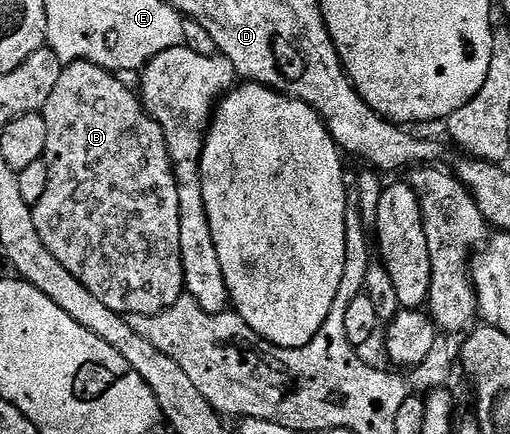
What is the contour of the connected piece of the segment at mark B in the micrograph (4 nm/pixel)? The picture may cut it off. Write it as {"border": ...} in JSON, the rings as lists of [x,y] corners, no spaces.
{"border":[[[81,59],[65,66],[55,76],[53,84],[49,86],[48,92],[45,94],[46,106],[40,109],[43,121],[46,124],[46,142],[44,146],[44,161],[46,163],[46,183],[40,197],[33,202],[34,222],[36,223],[36,231],[40,231],[40,239],[44,239],[44,247],[48,247],[48,251],[52,251],[52,255],[56,255],[56,259],[60,259],[60,263],[64,263],[64,267],[68,267],[68,271],[76,279],[80,279],[80,283],[84,283],[84,287],[88,287],[90,293],[96,295],[96,299],[100,299],[103,303],[111,307],[122,307],[118,305],[150,305],[154,307],[161,306],[163,303],[169,302],[183,292],[186,272],[182,270],[182,248],[180,247],[180,195],[178,194],[178,181],[174,178],[174,166],[170,159],[170,148],[166,145],[166,132],[163,131],[161,123],[154,120],[150,116],[141,96],[137,92],[134,93],[121,81],[118,77],[113,77],[106,69],[101,69],[98,65],[93,65],[88,59]]]}

